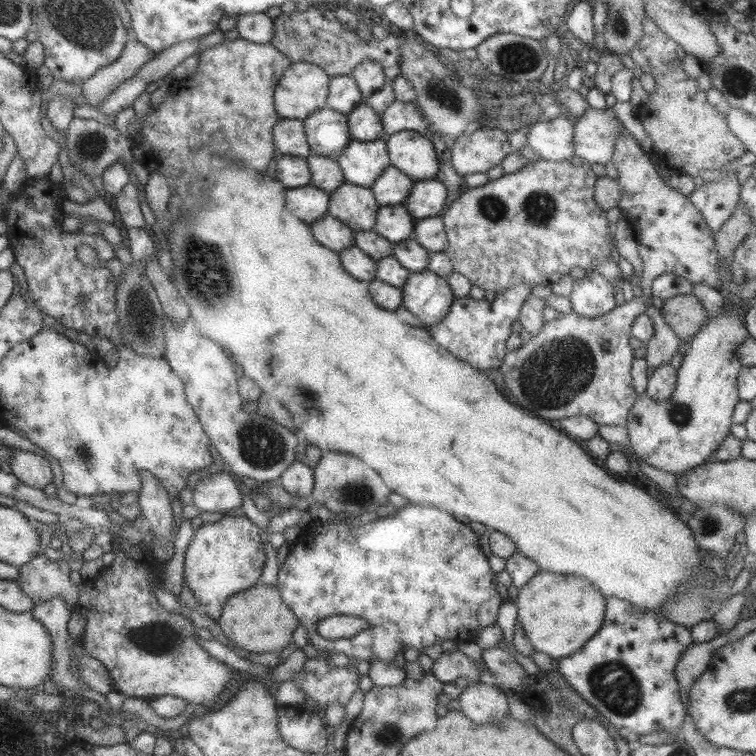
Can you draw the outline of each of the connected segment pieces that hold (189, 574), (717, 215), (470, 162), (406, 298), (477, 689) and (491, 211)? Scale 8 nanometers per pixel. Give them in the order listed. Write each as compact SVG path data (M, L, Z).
M244 514L223 516L213 523L203 522L194 532L187 545L183 560L182 578L184 578L196 602L201 604L198 609L215 622L218 622L223 603L227 598L255 586L256 580L261 574L265 562L265 553L259 541L259 531L260 528L249 521Z
M736 173L725 175L719 181L705 181L688 196L691 204L697 208L709 230L714 233L728 220L738 205L740 185Z
M479 127L454 138L451 149L453 172L461 176L475 172L486 173L510 153L507 133L500 128Z
M427 268L410 273L401 290L402 305L411 314L417 316L421 326L437 324L437 321L440 321L446 315L446 312L449 312L449 307L455 299L445 277L437 276Z
M468 684L458 696L459 710L475 724L497 724L509 716L507 696L493 684Z
M574 156L557 162L538 158L517 172L503 173L479 187L467 187L440 216L448 242L443 252L449 257L452 270L462 274L472 286L497 293L514 284L550 285L575 266L592 270L603 264L610 258L614 227L593 198L595 181L591 163Z

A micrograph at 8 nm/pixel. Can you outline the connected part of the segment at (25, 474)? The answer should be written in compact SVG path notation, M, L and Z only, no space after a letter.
M11 448L9 462L5 468L22 484L31 488L43 489L52 483L52 473L46 458L39 454Z

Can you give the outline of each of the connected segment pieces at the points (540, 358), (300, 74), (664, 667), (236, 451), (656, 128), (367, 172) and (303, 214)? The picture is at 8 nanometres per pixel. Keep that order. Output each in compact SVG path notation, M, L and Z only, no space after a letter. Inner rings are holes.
M637 291L627 303L595 318L585 318L571 310L570 313L558 314L557 319L544 321L541 330L531 336L526 344L507 351L498 368L507 390L517 398L517 405L532 415L551 420L552 423L560 418L582 415L591 418L597 425L625 426L627 413L639 395L631 386L630 370L635 359L628 343L631 338L631 323L650 302L648 295Z
M293 62L282 73L274 90L272 101L278 117L303 120L308 114L326 106L329 75L309 62Z
M606 596L601 626L589 640L569 656L554 661L556 670L573 691L590 704L617 730L632 731L638 736L653 732L668 732L680 736L686 707L679 697L679 685L674 677L674 666L679 655L693 640L689 626L682 627L649 611L639 612L630 602L616 596Z
M168 318L163 319L166 344L164 359L169 363L170 369L181 379L186 401L191 405L210 444L223 459L227 471L234 472L239 477L254 479L260 484L276 482L282 472L295 461L295 447L298 444L296 436L267 416L261 417L258 413L245 414L240 409L242 402L237 392L238 379L235 376L233 360L221 350L216 342L199 336L191 320L192 318L188 318L185 324L177 326Z
M681 67L657 75L655 90L647 102L637 107L637 118L650 138L653 150L671 173L698 176L701 170L717 170L734 158L743 156L745 145L729 130L725 115L707 103L705 91L697 90L696 80L688 78Z
M383 135L367 142L351 139L335 159L344 180L363 188L371 188L381 172L390 165Z
M311 184L286 188L284 192L286 207L292 216L304 224L311 225L327 215L330 193Z

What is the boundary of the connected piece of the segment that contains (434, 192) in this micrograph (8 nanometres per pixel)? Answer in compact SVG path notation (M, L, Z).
M437 179L417 180L403 205L414 220L433 217L443 210L446 196L447 188Z

